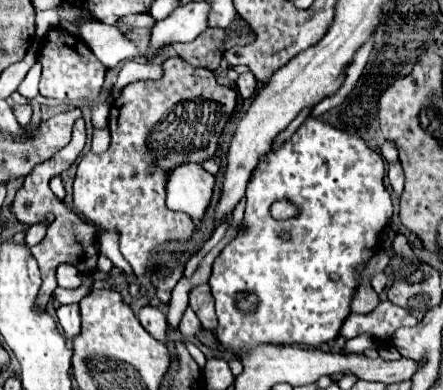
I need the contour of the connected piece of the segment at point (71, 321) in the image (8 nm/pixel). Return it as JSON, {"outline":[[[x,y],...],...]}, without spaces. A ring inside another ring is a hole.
{"outline":[[[78,303],[59,306],[59,308],[57,308],[57,318],[59,318],[59,324],[61,324],[67,340],[71,340],[73,336],[79,334],[81,314],[79,314]]]}

